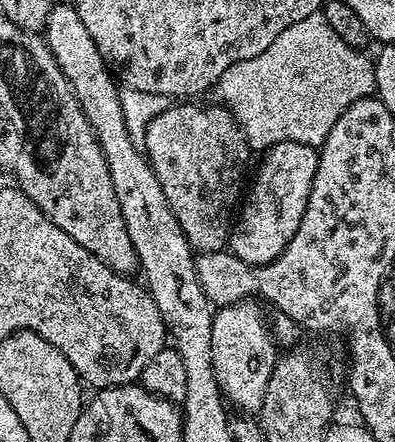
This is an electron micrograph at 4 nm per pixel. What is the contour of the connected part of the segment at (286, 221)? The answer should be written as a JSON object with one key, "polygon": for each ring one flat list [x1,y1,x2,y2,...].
{"polygon":[[292,140,277,142,262,156,263,161,256,172,254,169,253,179,246,189,229,241,231,253,247,264,268,264,287,249,293,234,297,234,297,226,301,226,319,161,316,145]]}

